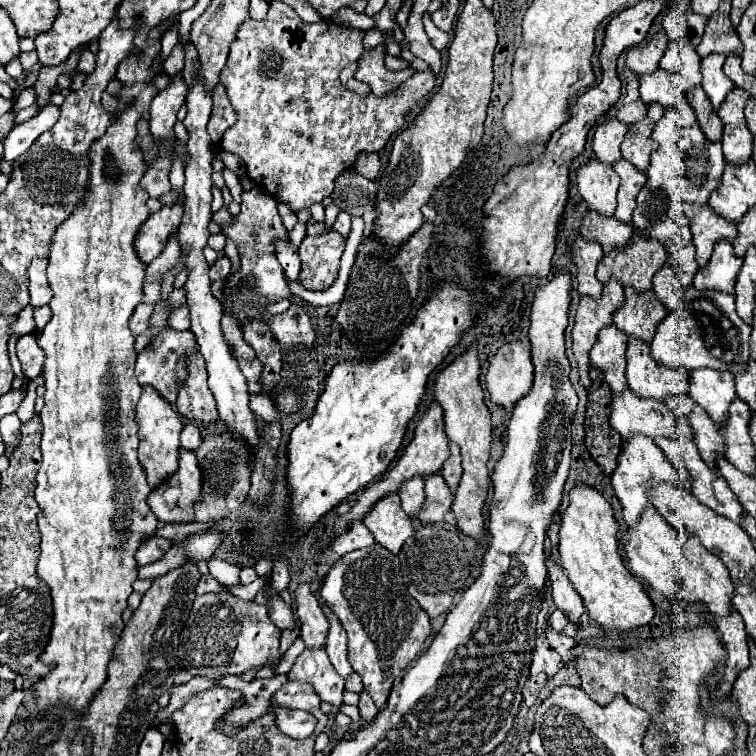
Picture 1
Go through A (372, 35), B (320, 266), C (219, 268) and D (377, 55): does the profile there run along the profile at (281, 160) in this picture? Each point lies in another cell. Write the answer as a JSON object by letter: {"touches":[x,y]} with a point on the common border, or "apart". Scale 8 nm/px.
{"A":{"touches":[362,41]},"B":"apart","C":"apart","D":{"touches":[392,88]}}

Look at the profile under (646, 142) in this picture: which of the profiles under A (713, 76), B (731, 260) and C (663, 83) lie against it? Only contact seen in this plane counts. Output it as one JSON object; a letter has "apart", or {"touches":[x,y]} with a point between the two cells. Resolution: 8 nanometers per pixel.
{"A":"apart","B":"apart","C":{"touches":[658,103]}}

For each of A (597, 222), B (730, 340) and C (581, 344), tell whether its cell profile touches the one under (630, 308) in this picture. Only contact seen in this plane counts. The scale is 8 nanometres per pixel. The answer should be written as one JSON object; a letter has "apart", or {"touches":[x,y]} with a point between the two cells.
{"A":"apart","B":{"touches":[656,326]},"C":{"touches":[618,306]}}

